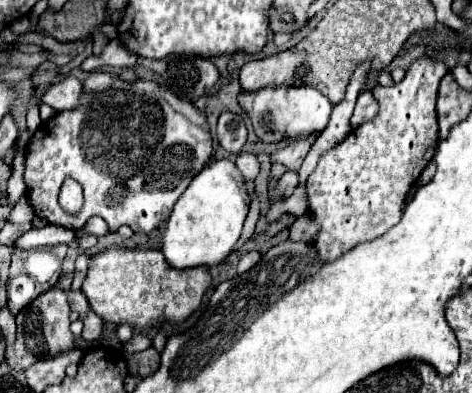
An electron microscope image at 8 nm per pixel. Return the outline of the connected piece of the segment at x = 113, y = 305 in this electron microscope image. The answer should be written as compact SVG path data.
M106 249L92 257L82 293L88 297L90 309L112 325L130 325L148 331L162 323L186 321L202 303L212 277L206 267L174 269L166 263L158 249Z

